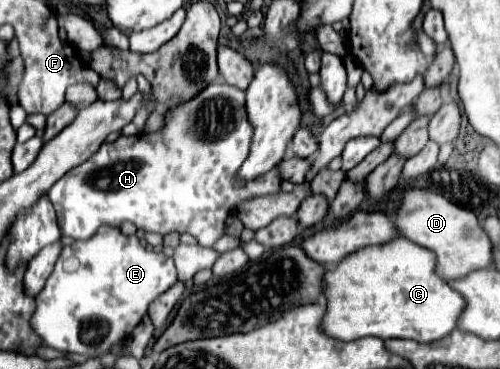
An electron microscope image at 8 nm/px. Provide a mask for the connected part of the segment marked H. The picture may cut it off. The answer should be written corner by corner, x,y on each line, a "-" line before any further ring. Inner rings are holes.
214,82
202,90
194,100
176,106
166,118
164,130
156,134
138,134
138,136
120,136
112,144
102,144
86,162
66,172
50,190
50,202
58,214
58,226
62,236
74,240
92,238
102,226
120,228
124,222
136,224
144,232
156,232
166,236
170,232
188,232
200,246
212,248
224,236
224,222
232,208
252,196
264,196
278,192
280,178
276,168
264,176
248,182
246,186
236,184
234,172
248,156
248,146
252,138
252,128
246,118
244,92
226,86
224,82

